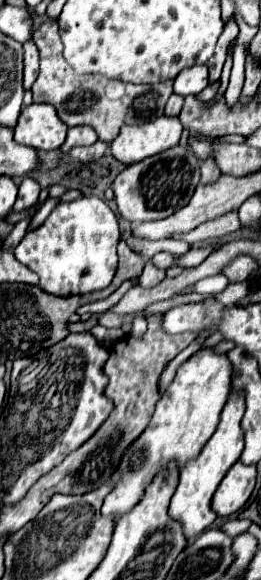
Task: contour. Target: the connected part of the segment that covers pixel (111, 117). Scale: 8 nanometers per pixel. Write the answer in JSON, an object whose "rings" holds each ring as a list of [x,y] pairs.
{"rings":[[[54,19],[44,21],[32,33],[32,41],[40,51],[40,75],[32,87],[34,103],[54,105],[58,117],[68,127],[88,125],[96,131],[100,141],[110,143],[112,139],[116,139],[122,125],[138,125],[142,119],[146,119],[146,113],[148,113],[148,121],[164,115],[164,105],[172,95],[170,79],[158,85],[126,83],[126,91],[120,97],[114,97],[114,91],[108,91],[108,87],[112,87],[114,83],[112,79],[104,79],[102,75],[78,75],[68,67],[68,63],[62,57],[62,41],[58,35],[58,23]]]}

